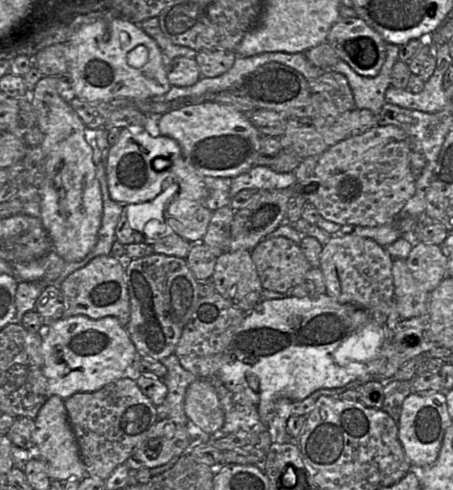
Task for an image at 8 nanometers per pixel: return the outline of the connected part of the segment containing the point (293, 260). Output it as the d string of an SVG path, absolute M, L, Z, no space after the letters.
M267 237L252 251L263 289L289 294L312 268L299 244L286 237Z

